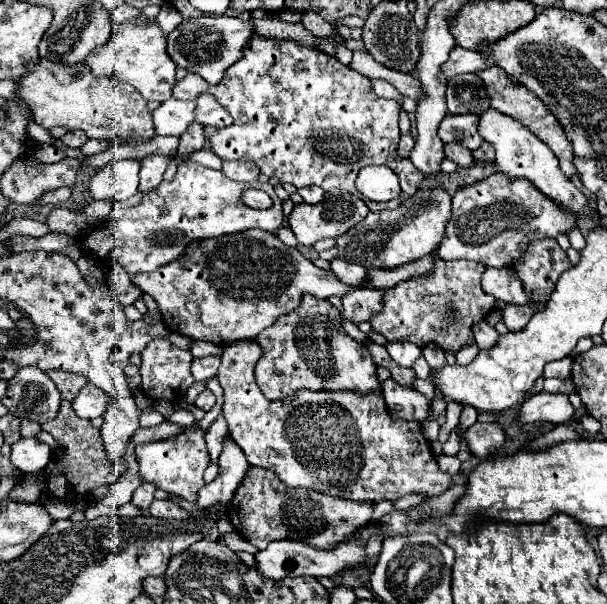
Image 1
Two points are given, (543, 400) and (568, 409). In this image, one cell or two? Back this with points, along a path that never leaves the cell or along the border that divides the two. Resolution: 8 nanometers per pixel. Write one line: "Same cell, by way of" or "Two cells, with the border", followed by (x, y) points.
Same cell, by way of (553, 400)

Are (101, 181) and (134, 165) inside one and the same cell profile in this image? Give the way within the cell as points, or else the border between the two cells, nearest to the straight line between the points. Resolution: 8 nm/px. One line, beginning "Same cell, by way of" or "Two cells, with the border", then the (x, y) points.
Same cell, by way of (107, 191)

